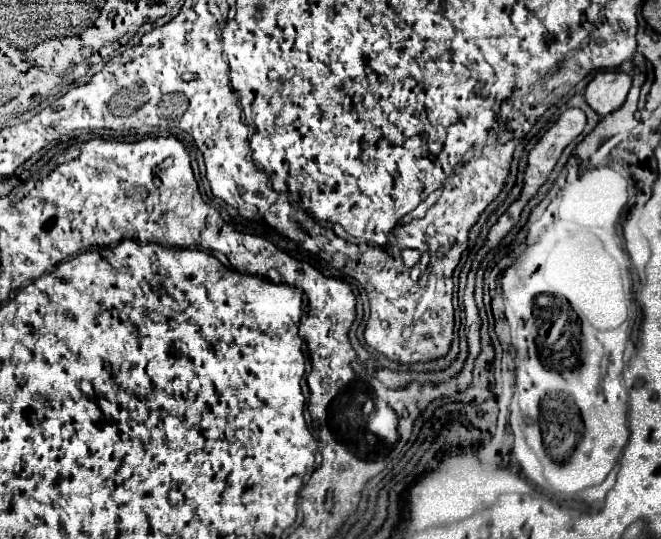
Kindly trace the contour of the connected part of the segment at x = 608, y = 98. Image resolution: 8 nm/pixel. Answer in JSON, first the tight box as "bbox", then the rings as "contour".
{"bbox":[585,71,631,117],"contour":[[[605,71],[595,75],[595,79],[587,85],[585,99],[603,117],[617,111],[625,103],[629,87],[631,87],[629,73]]]}

